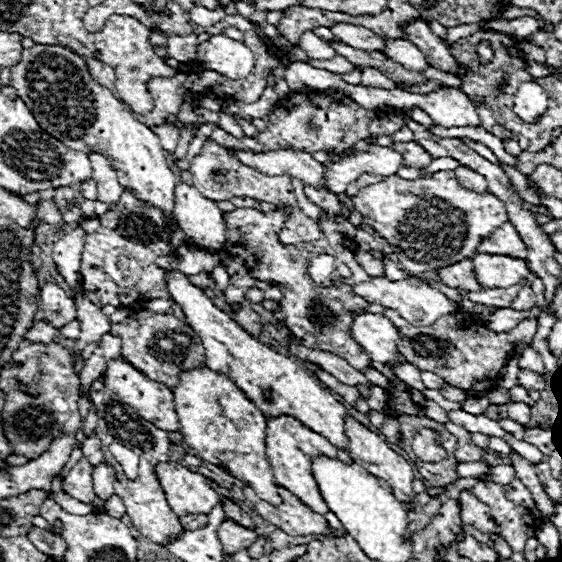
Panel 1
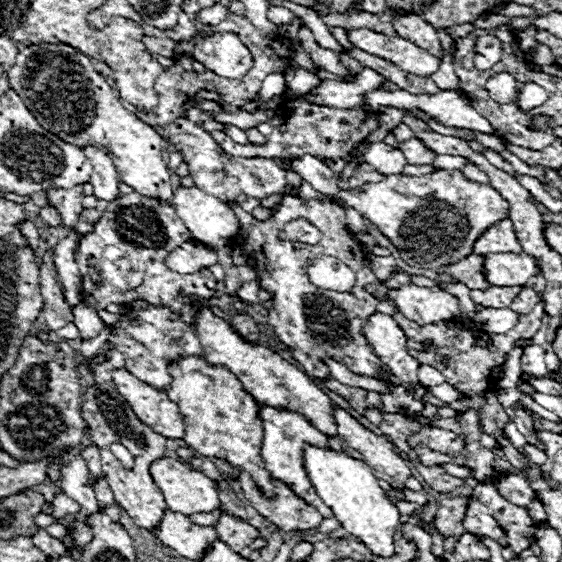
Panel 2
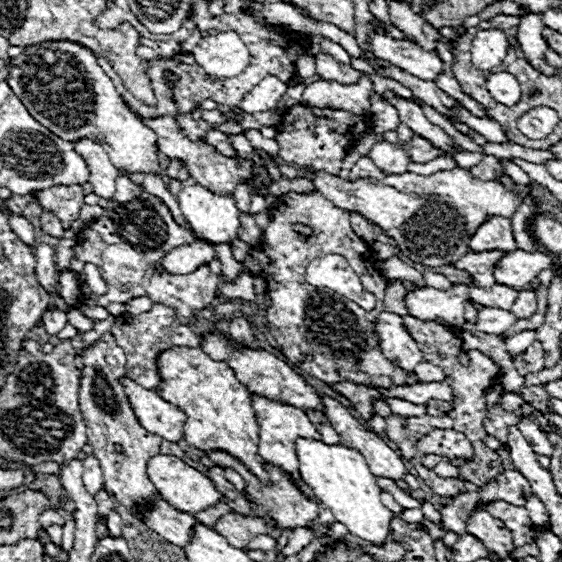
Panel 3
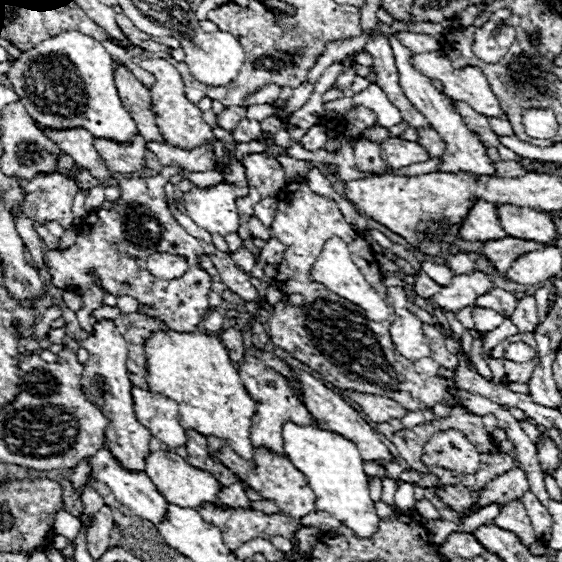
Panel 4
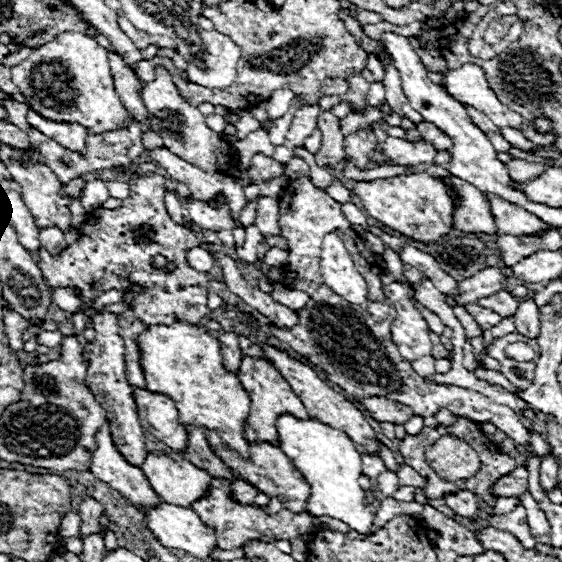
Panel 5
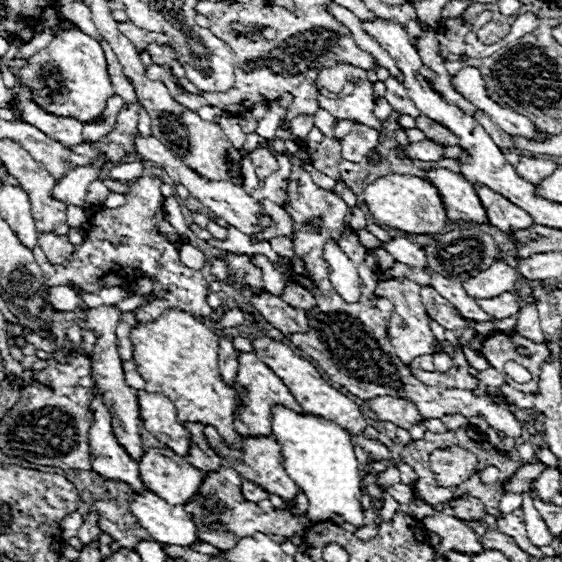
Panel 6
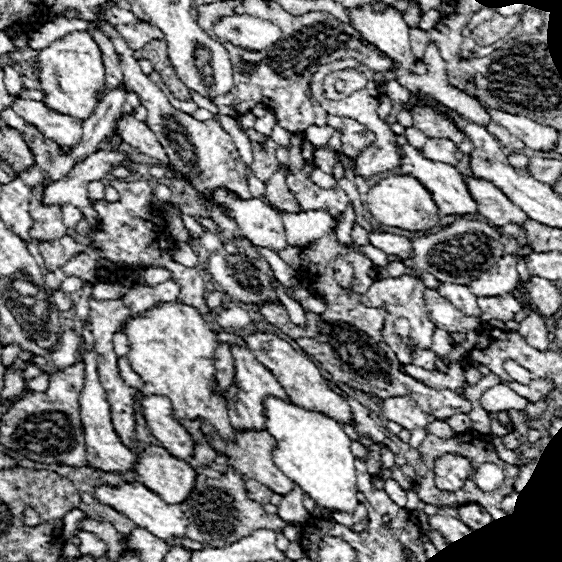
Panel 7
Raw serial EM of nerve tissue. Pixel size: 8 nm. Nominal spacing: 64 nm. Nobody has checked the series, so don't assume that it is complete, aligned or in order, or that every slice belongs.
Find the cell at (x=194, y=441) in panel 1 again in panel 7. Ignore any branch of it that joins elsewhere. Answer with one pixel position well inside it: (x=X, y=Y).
(x=172, y=348)

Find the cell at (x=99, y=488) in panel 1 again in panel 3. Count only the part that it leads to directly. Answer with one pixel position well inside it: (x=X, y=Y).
(x=105, y=503)

